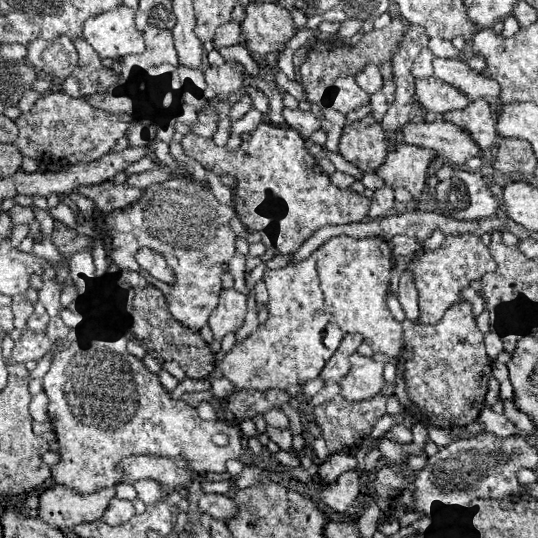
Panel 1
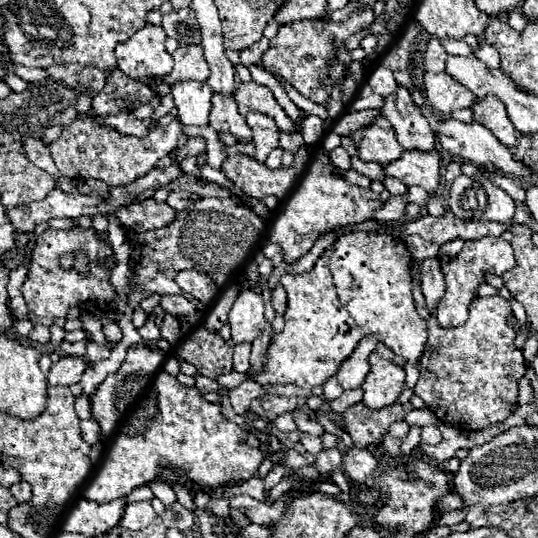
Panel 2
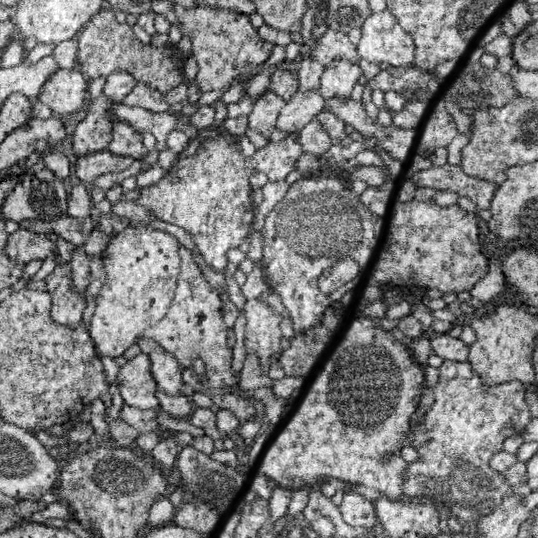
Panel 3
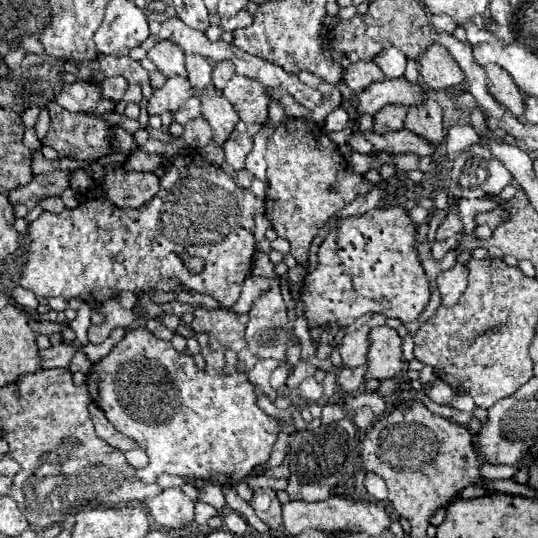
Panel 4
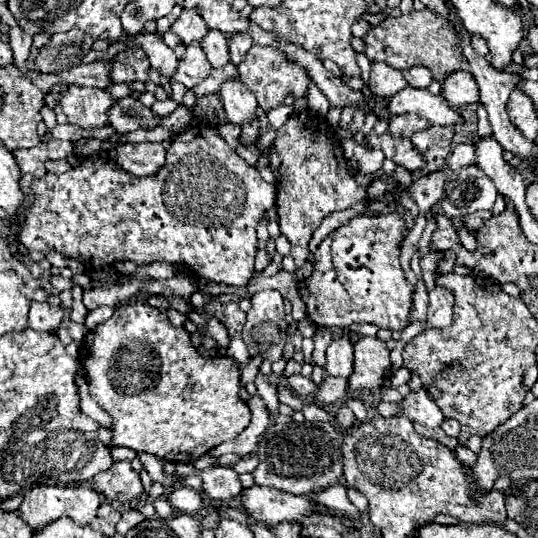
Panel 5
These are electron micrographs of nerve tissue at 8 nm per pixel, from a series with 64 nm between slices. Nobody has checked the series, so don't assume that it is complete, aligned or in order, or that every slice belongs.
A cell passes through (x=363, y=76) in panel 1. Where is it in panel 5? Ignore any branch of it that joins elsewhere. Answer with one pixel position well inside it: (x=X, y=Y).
(x=418, y=77)

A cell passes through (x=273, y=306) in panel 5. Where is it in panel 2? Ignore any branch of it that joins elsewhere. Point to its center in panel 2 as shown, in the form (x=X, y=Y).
(x=246, y=322)

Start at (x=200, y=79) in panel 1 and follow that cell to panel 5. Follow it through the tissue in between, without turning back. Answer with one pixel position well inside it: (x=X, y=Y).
(x=240, y=105)

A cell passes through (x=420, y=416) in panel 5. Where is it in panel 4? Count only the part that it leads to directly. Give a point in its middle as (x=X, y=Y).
(x=437, y=392)

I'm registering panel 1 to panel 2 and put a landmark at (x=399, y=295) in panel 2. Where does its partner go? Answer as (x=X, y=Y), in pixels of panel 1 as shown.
(x=379, y=294)

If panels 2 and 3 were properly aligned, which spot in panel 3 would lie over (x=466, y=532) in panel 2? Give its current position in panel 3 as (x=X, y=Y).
(x=52, y=528)

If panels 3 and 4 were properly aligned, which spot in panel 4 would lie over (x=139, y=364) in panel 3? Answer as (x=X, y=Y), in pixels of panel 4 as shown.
(x=386, y=335)

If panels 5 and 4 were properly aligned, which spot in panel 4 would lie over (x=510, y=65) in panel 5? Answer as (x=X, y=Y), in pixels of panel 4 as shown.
(x=481, y=34)

